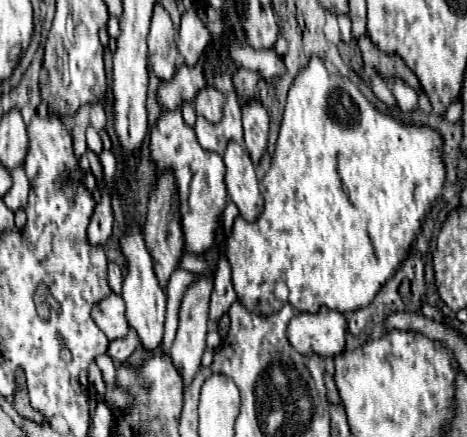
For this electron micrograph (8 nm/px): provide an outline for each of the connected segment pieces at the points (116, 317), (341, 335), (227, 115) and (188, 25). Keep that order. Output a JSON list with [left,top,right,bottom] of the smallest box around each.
[[92,293,128,341],[288,307,346,357],[196,93,242,155],[178,11,212,67]]

